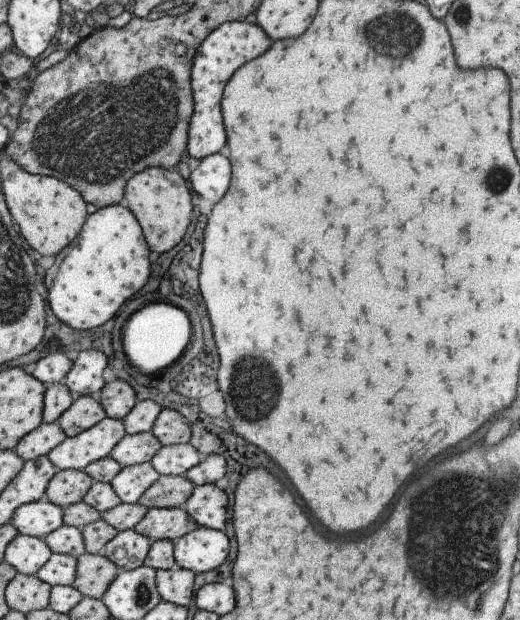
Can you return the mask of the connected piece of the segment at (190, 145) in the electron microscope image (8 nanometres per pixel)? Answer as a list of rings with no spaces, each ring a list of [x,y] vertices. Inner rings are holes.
[[[247,21],[225,22],[211,31],[201,43],[198,54],[191,63],[191,95],[193,95],[193,115],[187,133],[186,150],[191,158],[201,159],[205,155],[217,153],[225,143],[225,133],[221,125],[219,101],[221,91],[231,73],[241,65],[261,55],[269,47],[269,37],[257,25]]]

